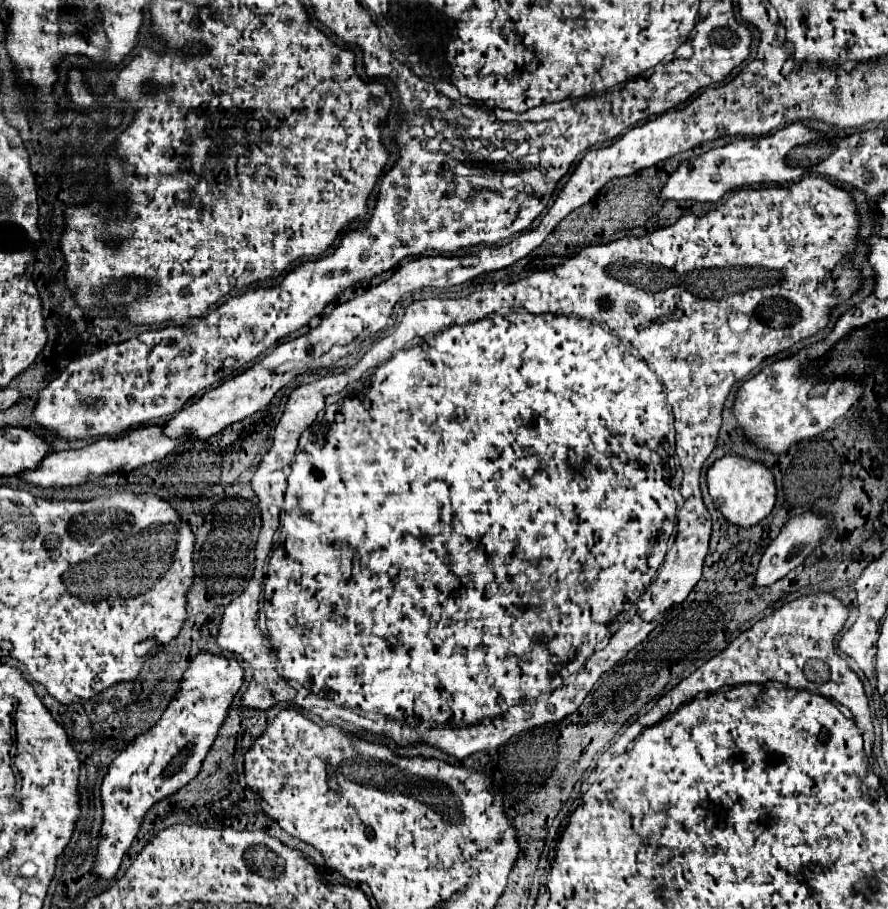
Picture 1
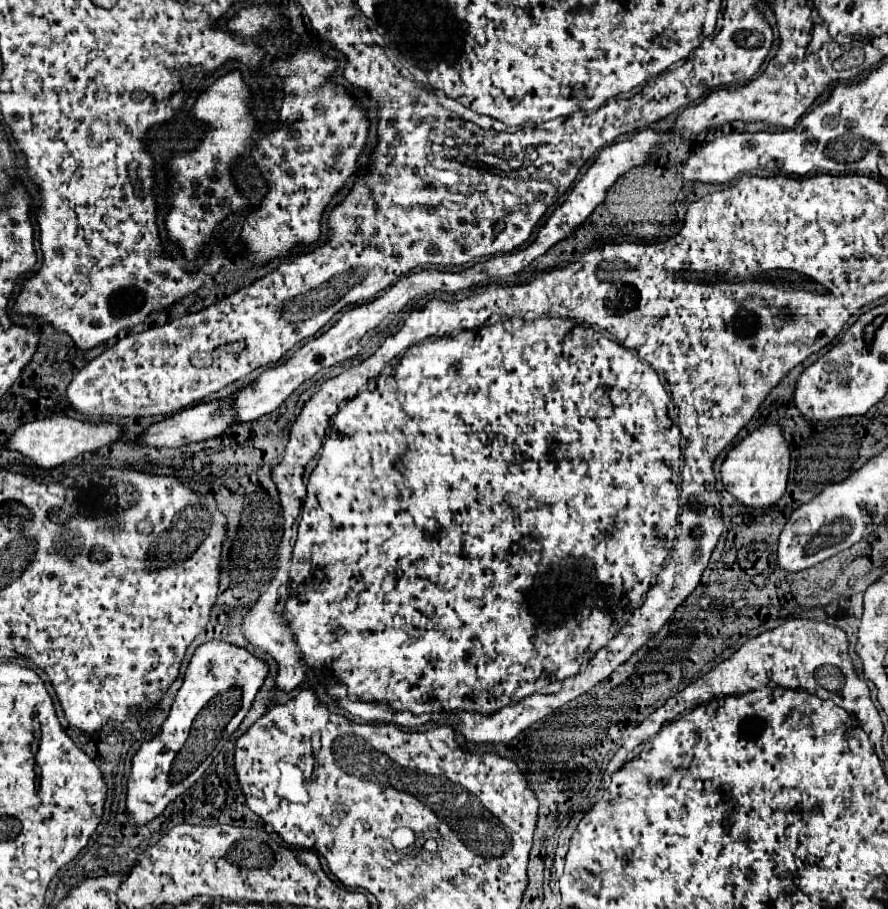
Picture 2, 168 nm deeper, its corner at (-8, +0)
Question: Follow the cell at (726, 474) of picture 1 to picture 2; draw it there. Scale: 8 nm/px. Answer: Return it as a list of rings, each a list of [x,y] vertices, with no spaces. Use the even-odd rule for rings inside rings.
[[[764,425],[744,437],[726,455],[720,475],[724,489],[750,509],[768,509],[786,493],[786,481],[790,471],[790,451],[778,425]]]

